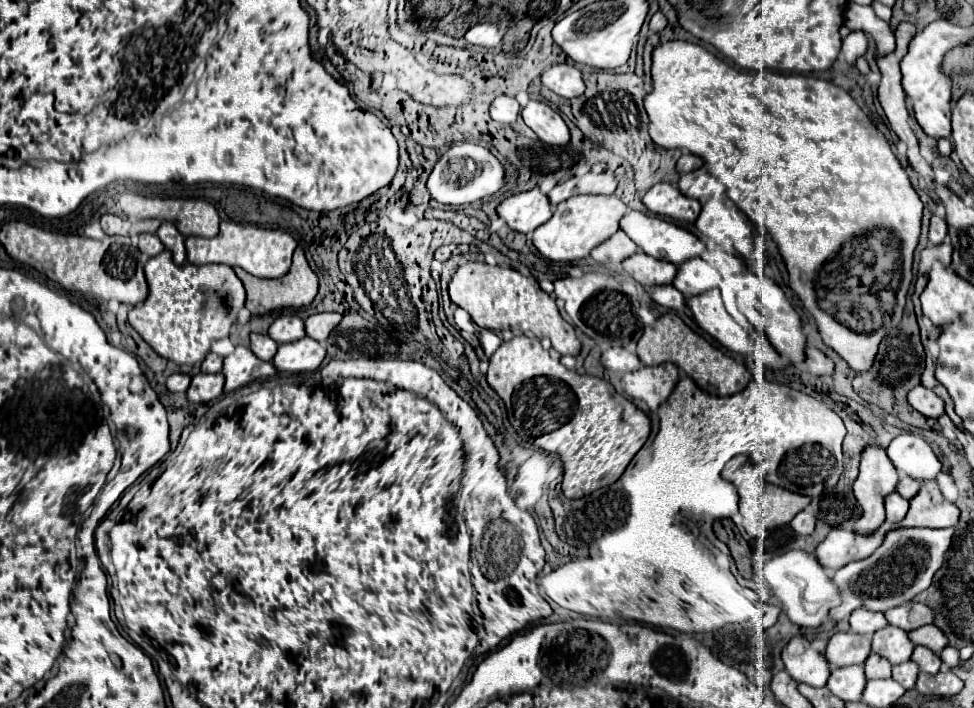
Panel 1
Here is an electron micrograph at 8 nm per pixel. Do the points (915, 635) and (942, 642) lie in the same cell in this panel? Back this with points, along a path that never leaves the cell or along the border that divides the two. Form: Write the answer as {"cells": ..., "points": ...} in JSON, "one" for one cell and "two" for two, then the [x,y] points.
{"cells":"one","points":[[929,639]]}

